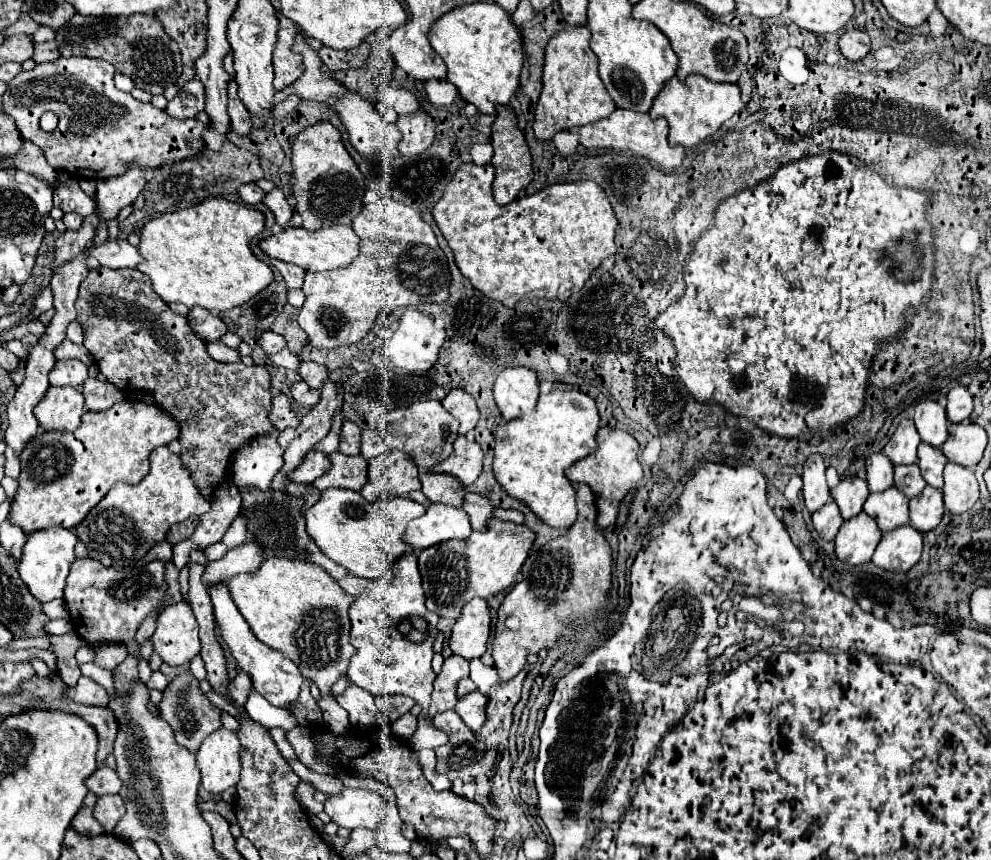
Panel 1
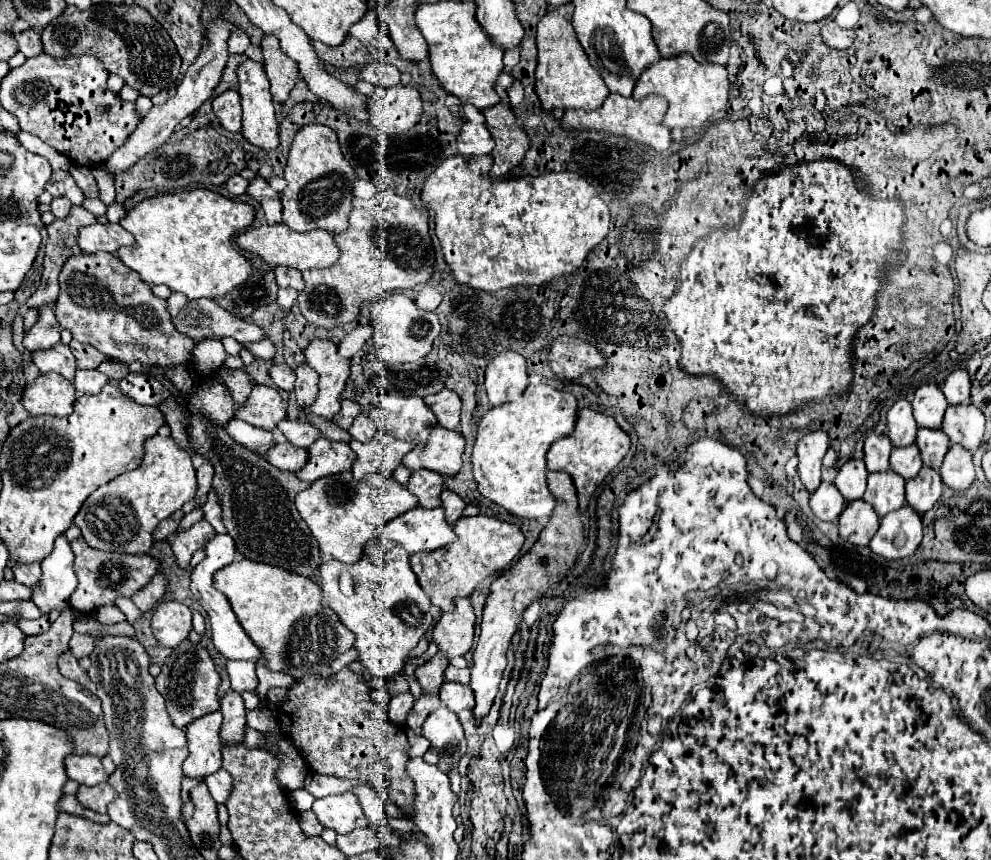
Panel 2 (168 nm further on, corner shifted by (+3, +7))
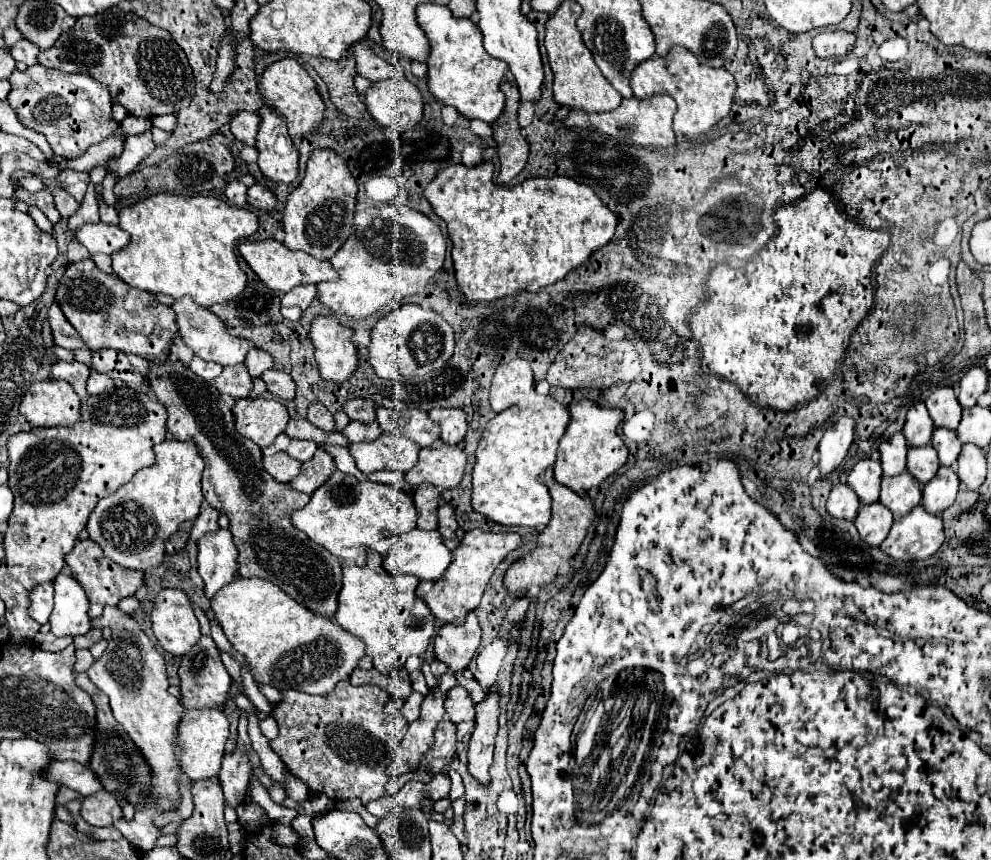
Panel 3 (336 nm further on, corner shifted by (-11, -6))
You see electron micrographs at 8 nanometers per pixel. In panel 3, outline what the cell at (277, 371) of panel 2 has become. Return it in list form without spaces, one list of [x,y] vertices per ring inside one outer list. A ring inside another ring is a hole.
[[[269,369],[267,373],[263,373],[263,381],[267,383],[267,389],[277,395],[283,401],[293,401],[295,399],[295,383],[291,381],[291,375]]]

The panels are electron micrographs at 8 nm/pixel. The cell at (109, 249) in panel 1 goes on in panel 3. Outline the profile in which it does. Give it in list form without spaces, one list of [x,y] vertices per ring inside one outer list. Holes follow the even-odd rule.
[[[97,223],[97,225],[83,225],[77,231],[77,241],[87,247],[89,253],[117,253],[125,245],[129,245],[129,235],[113,225]]]

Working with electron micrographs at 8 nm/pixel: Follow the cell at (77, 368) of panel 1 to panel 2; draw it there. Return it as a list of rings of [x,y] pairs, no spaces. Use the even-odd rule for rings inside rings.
[[[59,342],[49,350],[37,350],[33,352],[33,362],[35,366],[45,374],[45,372],[57,372],[67,380],[73,380],[75,376],[75,356],[71,354],[69,346]]]

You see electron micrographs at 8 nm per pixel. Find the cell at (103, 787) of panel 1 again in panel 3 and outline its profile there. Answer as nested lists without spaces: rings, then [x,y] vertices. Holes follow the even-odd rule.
[[[53,761],[47,767],[45,777],[81,793],[83,797],[103,789],[103,785],[99,785],[99,777],[95,777],[95,773],[91,773],[89,767],[83,767],[75,761]]]

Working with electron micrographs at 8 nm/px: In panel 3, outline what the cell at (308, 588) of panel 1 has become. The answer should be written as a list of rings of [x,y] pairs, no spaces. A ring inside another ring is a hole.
[[[235,577],[213,597],[211,609],[215,611],[231,645],[245,655],[255,679],[259,683],[273,683],[277,689],[299,689],[311,695],[327,695],[339,681],[349,679],[351,671],[357,667],[357,661],[365,655],[363,643],[343,631],[331,617],[319,617],[317,613],[311,613],[311,609],[303,609],[303,605],[293,601],[277,585],[263,579]]]

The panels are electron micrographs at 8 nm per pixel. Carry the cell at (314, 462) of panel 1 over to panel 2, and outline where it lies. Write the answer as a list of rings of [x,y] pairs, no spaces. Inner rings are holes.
[[[289,442],[283,444],[275,444],[265,452],[265,458],[271,466],[279,468],[279,470],[287,470],[287,472],[297,472],[297,468],[301,468],[301,464],[305,464],[307,460],[307,450],[297,448]]]

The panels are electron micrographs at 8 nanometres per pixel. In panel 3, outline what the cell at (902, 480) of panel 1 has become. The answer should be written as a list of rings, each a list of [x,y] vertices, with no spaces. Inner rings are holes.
[[[931,445],[925,447],[909,447],[907,453],[907,471],[917,477],[919,485],[925,485],[927,481],[931,481],[935,477],[939,469],[939,461],[937,461],[937,453]]]

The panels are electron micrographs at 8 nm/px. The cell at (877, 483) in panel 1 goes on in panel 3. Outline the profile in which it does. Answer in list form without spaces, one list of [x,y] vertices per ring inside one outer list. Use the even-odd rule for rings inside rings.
[[[895,433],[893,437],[881,443],[881,467],[885,477],[893,477],[905,471],[905,457],[907,457],[907,443],[903,433]]]

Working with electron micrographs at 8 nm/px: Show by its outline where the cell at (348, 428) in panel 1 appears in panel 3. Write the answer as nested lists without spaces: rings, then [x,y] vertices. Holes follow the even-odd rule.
[[[351,399],[345,403],[343,411],[349,415],[351,421],[363,421],[363,423],[375,421],[375,405],[369,399]]]

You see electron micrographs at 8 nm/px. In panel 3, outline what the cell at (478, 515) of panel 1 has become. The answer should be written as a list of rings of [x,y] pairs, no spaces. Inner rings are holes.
[[[445,503],[439,507],[439,531],[445,539],[453,539],[455,531],[457,531],[457,519],[455,519],[455,509]]]

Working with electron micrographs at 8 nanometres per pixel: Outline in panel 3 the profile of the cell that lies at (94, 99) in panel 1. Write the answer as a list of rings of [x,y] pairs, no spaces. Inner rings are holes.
[[[33,65],[27,71],[15,71],[9,81],[11,93],[7,99],[11,109],[25,127],[43,133],[59,157],[77,159],[91,145],[111,135],[121,135],[121,123],[113,119],[111,95],[107,93],[107,87],[93,77],[83,73],[71,75],[47,69],[43,65]]]

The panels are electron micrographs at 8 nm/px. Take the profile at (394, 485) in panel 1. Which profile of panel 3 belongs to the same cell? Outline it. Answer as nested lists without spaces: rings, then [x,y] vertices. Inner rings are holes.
[[[389,433],[373,443],[353,443],[349,451],[359,471],[363,471],[365,475],[383,469],[407,473],[415,467],[421,447],[403,435]]]

